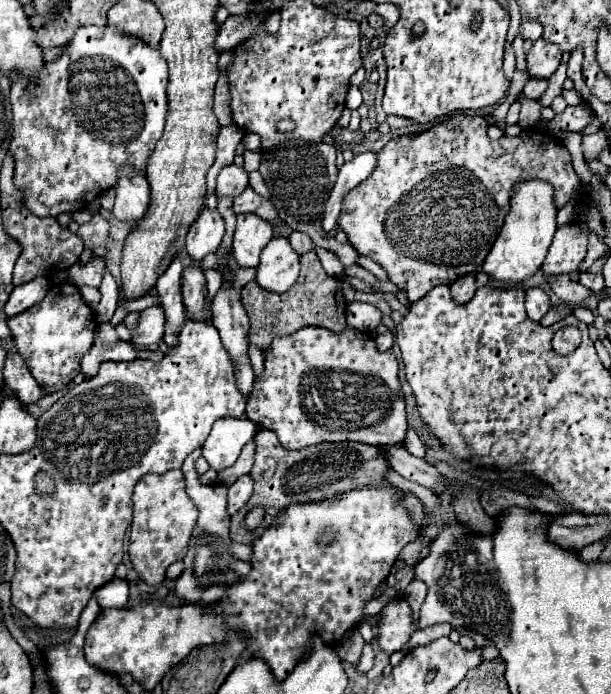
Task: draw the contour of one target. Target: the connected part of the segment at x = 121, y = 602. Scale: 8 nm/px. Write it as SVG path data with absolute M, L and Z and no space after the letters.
M114 577L112 581L108 581L108 585L102 585L98 591L102 591L102 595L96 593L100 609L106 609L106 607L122 609L128 603L128 583L124 579Z

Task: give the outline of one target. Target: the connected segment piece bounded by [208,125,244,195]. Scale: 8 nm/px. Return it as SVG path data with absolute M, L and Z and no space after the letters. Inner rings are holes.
M230 125L230 127L222 127L220 129L218 141L216 141L216 159L214 159L214 165L208 171L208 195L214 193L214 189L216 189L216 177L218 177L220 169L224 165L234 163L236 145L242 141L242 137L244 137L244 133L236 125Z

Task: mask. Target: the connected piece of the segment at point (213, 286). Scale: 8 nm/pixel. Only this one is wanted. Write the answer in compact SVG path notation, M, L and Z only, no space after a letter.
M212 269L206 271L204 275L206 275L206 281L208 281L208 299L212 301L214 299L214 293L218 293L218 289L222 285L222 277L220 277L220 273L216 273Z

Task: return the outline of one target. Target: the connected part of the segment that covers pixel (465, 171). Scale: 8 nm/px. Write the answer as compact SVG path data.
M454 115L442 123L436 123L432 129L424 131L424 133L414 133L414 135L402 135L402 137L396 137L392 139L390 143L386 143L378 153L376 153L376 169L372 171L372 175L368 179L364 179L360 185L356 185L354 189L350 189L344 199L342 199L342 211L340 211L340 217L338 217L338 229L342 229L346 235L348 235L348 241L350 245L360 253L360 255L366 255L370 257L372 261L376 261L378 265L382 265L386 271L388 271L388 277L390 281L402 289L408 297L408 301L418 301L420 297L426 297L426 293L430 289L434 289L436 285L448 285L452 281L456 281L456 277L462 277L464 273L472 273L472 271L478 271L486 259L486 255L490 253L492 249L492 243L494 239L498 237L498 231L502 227L502 221L508 213L508 207L510 207L510 191L516 183L520 181L528 181L528 179L542 179L542 181L548 181L552 183L554 187L554 201L556 201L556 207L562 209L572 197L576 197L576 193L580 193L580 177L574 173L574 167L572 167L572 161L570 161L570 153L568 149L558 143L554 137L550 135L542 135L538 131L522 131L518 137L500 137L498 141L490 141L486 137L486 121L484 117L480 115Z

